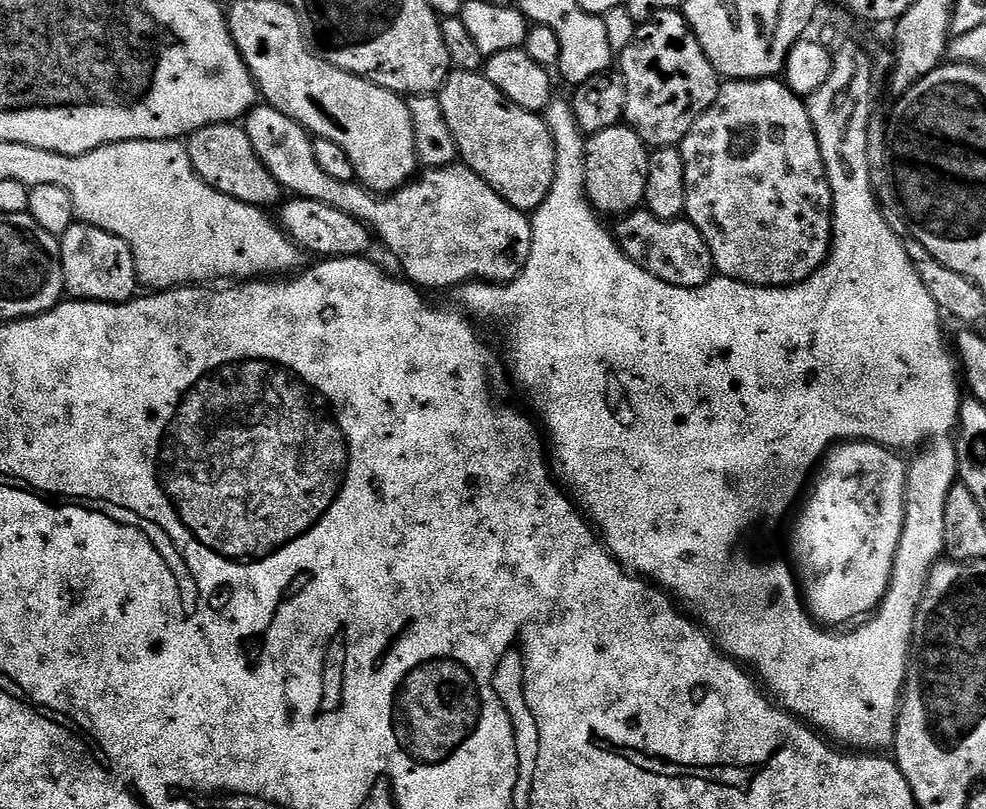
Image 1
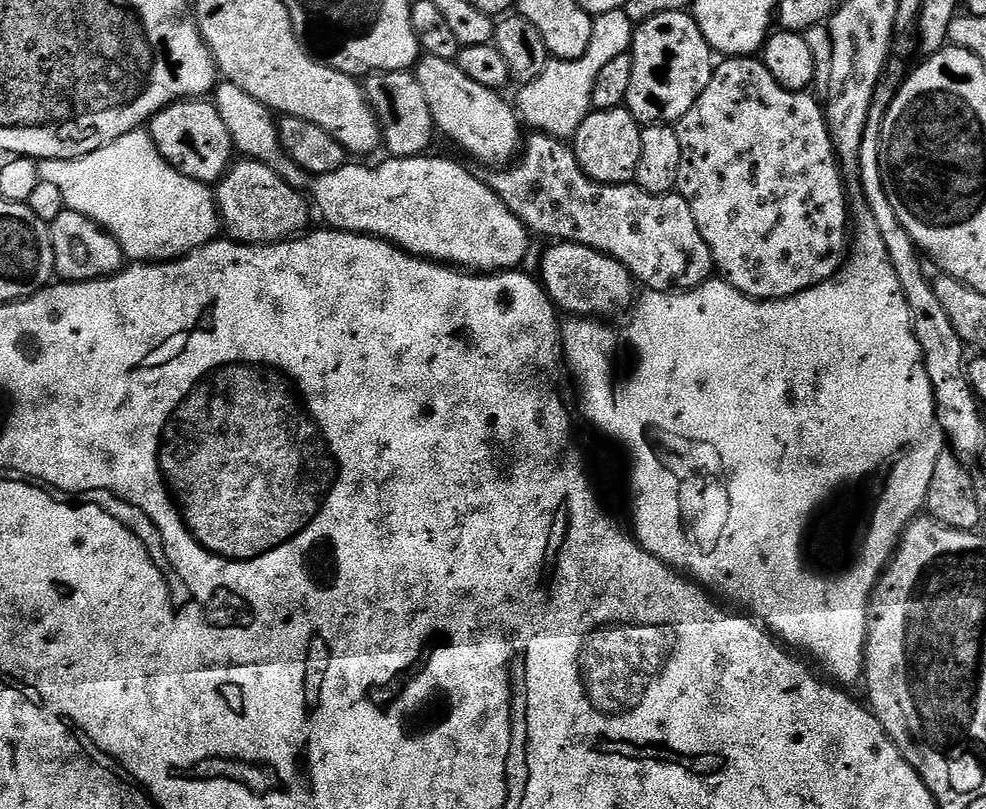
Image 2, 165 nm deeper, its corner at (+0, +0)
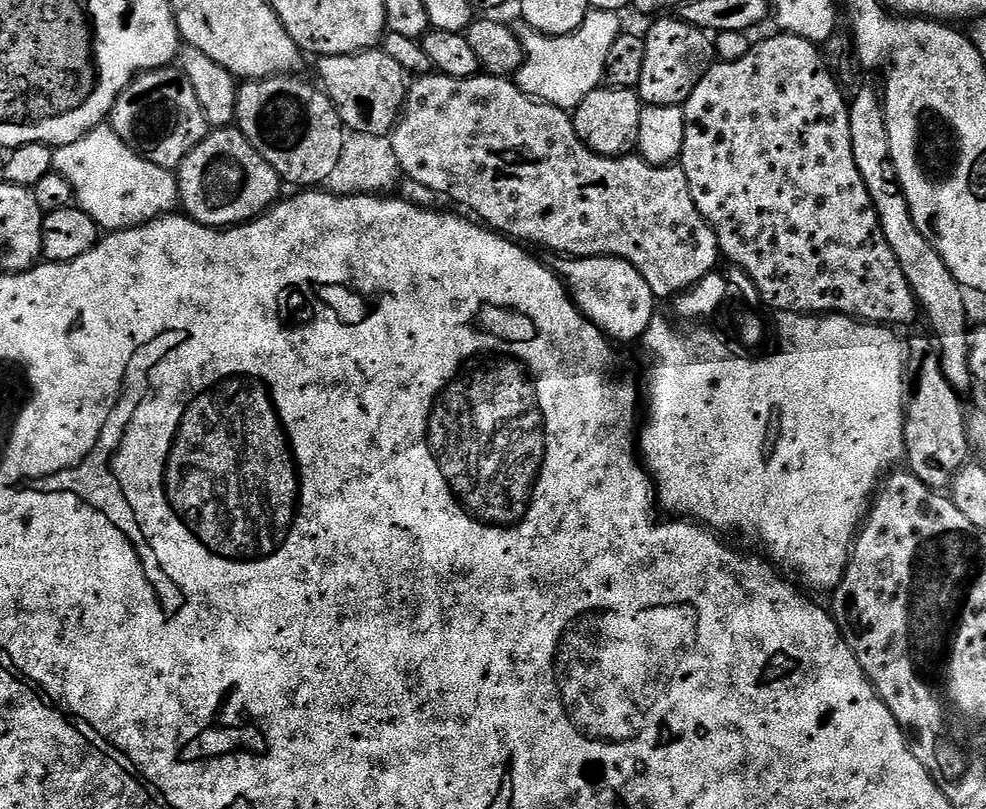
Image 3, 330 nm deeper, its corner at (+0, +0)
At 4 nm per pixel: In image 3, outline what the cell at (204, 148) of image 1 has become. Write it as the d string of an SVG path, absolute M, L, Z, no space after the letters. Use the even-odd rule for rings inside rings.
M176 66L155 68L135 76L114 102L110 127L141 156L169 170L179 169L186 154L201 144L210 131L190 78Z

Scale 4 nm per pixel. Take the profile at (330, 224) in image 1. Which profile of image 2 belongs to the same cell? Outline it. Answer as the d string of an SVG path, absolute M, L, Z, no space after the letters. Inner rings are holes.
M237 159L215 185L214 195L223 231L237 244L277 244L309 227L310 204L305 193L287 184L270 166L257 160Z

